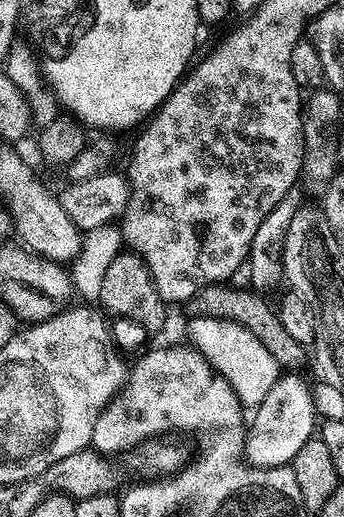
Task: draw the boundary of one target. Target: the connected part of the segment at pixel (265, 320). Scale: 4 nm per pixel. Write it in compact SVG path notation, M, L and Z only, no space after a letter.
M214 285L205 287L199 294L188 300L187 308L190 316L200 316L207 319L232 320L243 330L249 330L263 343L268 353L275 357L275 361L281 369L301 369L297 367L306 366L307 348L299 345L283 329L280 317L276 310L265 301L266 296L244 286Z

